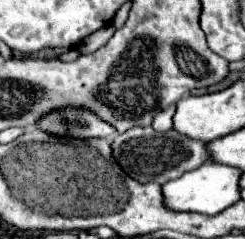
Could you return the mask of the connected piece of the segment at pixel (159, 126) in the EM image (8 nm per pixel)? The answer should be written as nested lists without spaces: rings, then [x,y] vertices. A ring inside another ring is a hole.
[[[170,104],[170,108],[164,108],[160,114],[156,114],[152,123],[152,127],[156,132],[166,132],[166,130],[172,128],[174,108],[176,108],[176,104]]]

